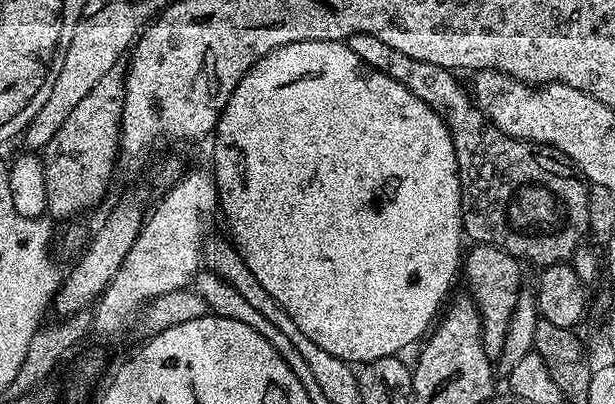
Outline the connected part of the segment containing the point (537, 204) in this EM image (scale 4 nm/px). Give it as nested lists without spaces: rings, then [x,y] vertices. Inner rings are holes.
[[[353,33],[345,41],[369,69],[377,69],[393,77],[405,89],[409,89],[429,109],[433,109],[449,129],[453,149],[459,166],[459,192],[463,202],[463,229],[472,244],[493,245],[524,264],[532,263],[535,269],[552,267],[554,263],[570,260],[574,250],[589,235],[589,184],[575,169],[569,157],[562,155],[555,147],[541,147],[523,139],[511,139],[498,131],[478,107],[475,106],[468,88],[459,84],[460,76],[441,65],[429,65],[425,61],[413,61],[397,49],[389,49],[385,41],[369,33]]]

